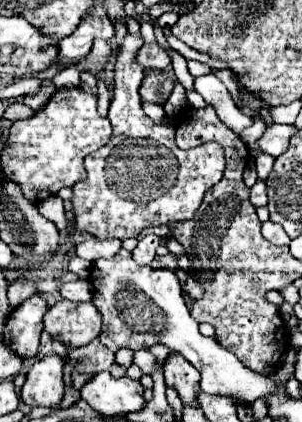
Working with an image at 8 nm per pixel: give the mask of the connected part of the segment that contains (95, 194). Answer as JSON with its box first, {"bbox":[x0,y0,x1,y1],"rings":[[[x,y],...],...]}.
{"bbox":[71,34,225,240],"rings":[[[127,34],[119,48],[119,56],[115,62],[115,90],[113,90],[109,116],[107,116],[111,120],[113,134],[107,146],[91,152],[85,158],[87,178],[73,186],[71,204],[75,214],[75,228],[81,232],[89,232],[97,238],[127,240],[127,238],[137,238],[141,230],[149,226],[191,220],[195,216],[195,210],[201,206],[205,192],[223,178],[223,170],[225,170],[225,152],[217,142],[205,142],[189,152],[183,152],[175,144],[175,132],[173,132],[171,120],[165,116],[161,124],[155,124],[143,112],[141,100],[139,100],[143,68],[135,62],[135,54],[141,46],[143,46],[141,38]]]}

